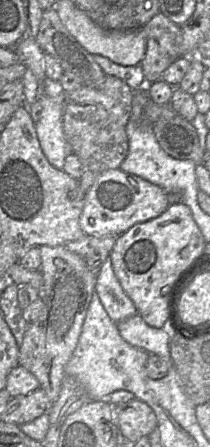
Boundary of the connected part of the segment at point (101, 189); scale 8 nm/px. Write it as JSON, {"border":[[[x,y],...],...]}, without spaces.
{"border":[[[118,169],[102,173],[85,194],[79,225],[85,235],[119,236],[132,226],[154,219],[170,205],[170,194],[151,182]]]}

